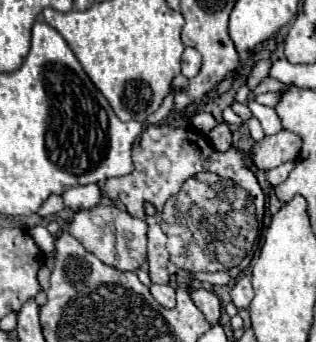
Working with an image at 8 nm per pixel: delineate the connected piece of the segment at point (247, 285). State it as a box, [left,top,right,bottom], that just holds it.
[230,275,254,309]

